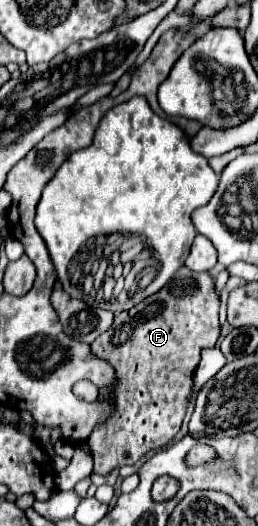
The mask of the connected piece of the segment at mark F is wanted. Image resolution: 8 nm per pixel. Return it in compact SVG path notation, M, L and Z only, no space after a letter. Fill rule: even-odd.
M181 267L175 277L155 295L147 297L129 311L115 315L113 325L91 343L91 351L111 363L117 371L117 387L111 393L115 401L115 413L111 421L99 425L89 437L89 447L95 459L95 473L109 475L115 467L135 465L147 451L163 449L179 431L187 411L187 401L193 391L193 375L201 357L201 349L213 347L219 339L219 293L209 273L195 273Z

